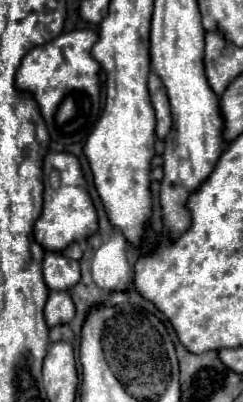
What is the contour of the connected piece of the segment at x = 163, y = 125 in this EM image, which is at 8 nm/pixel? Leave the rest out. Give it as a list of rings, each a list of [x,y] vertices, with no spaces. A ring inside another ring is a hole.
[[[150,72],[150,78],[148,78],[148,92],[156,112],[156,138],[162,140],[170,130],[170,104],[168,104],[166,88],[162,86],[160,78],[154,72]]]

